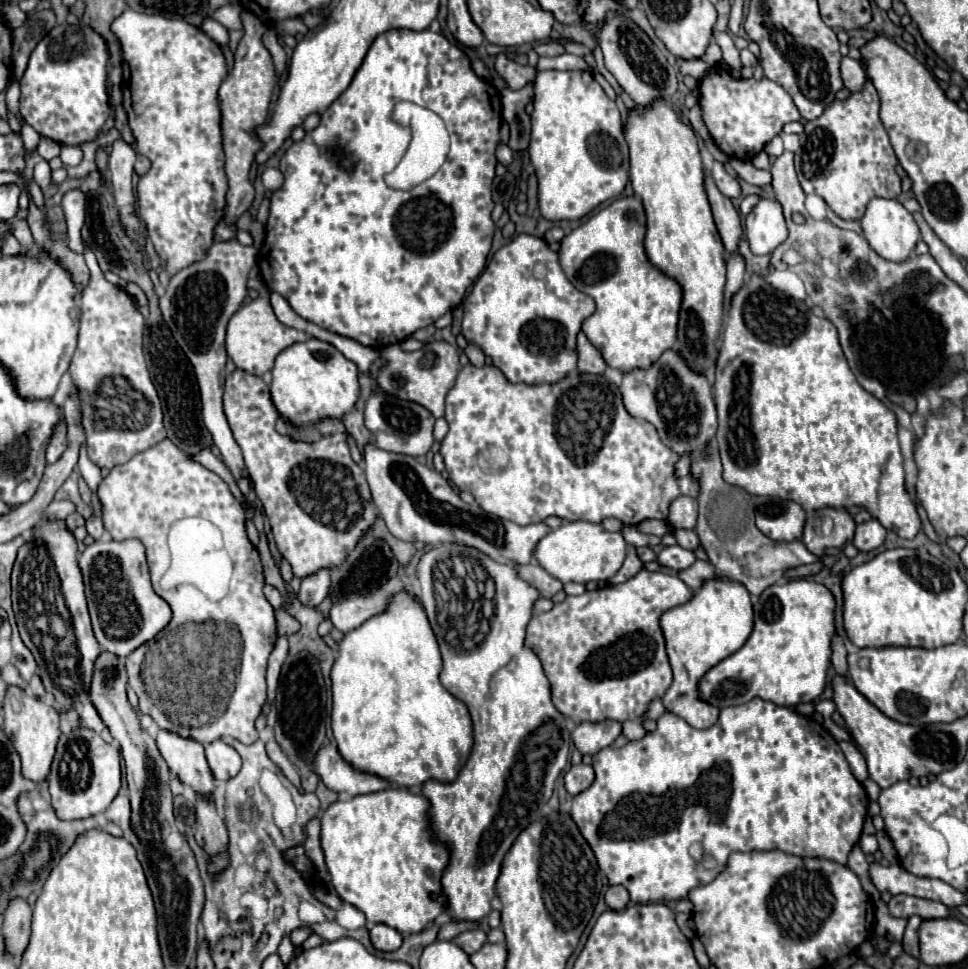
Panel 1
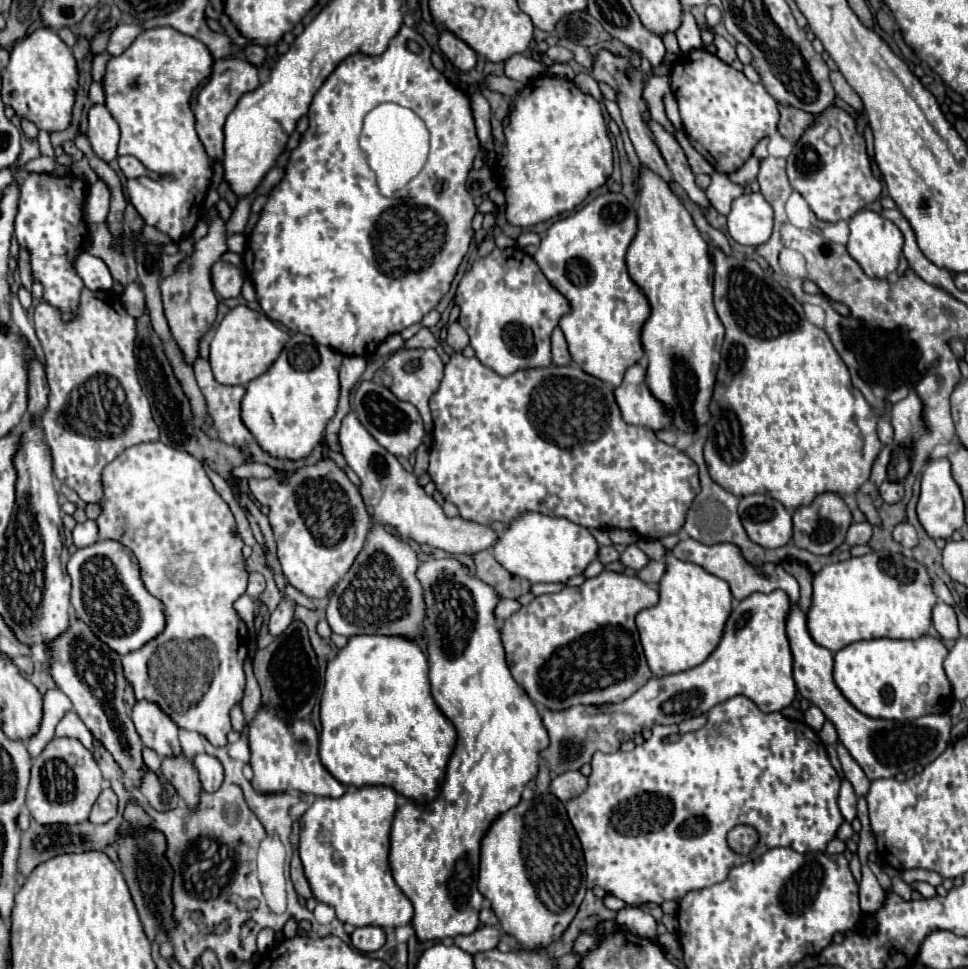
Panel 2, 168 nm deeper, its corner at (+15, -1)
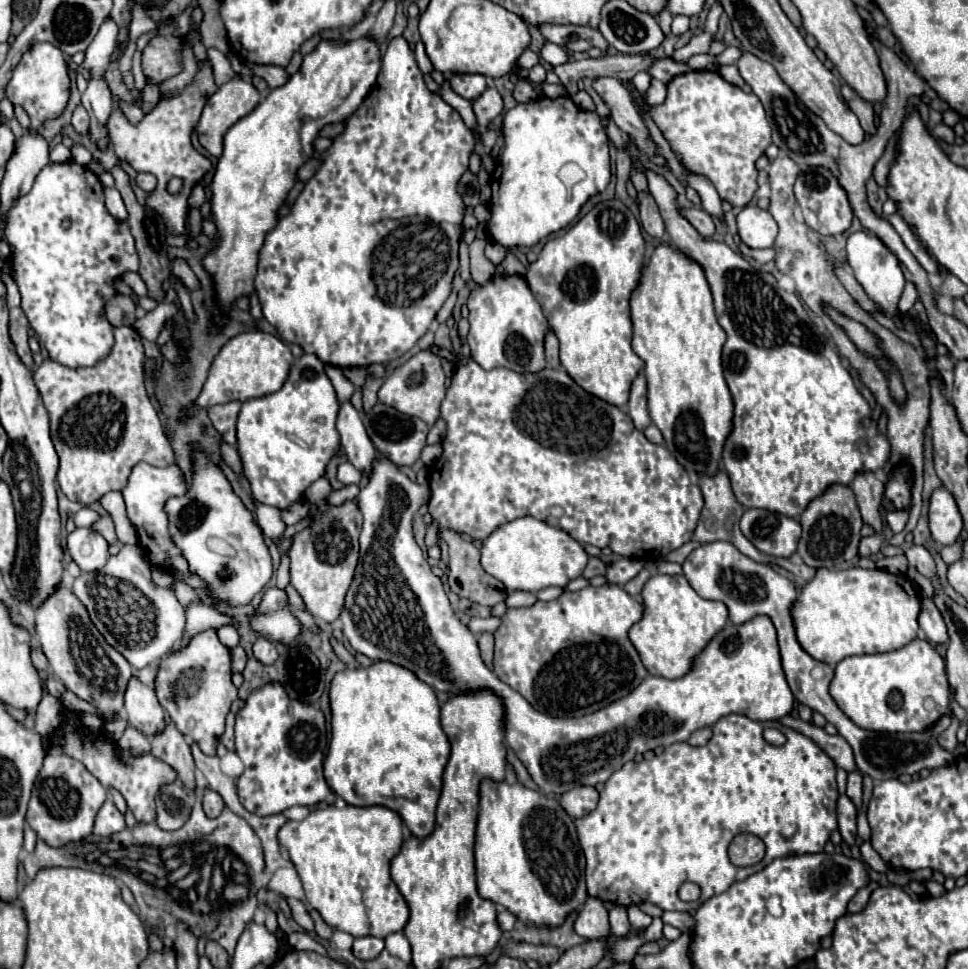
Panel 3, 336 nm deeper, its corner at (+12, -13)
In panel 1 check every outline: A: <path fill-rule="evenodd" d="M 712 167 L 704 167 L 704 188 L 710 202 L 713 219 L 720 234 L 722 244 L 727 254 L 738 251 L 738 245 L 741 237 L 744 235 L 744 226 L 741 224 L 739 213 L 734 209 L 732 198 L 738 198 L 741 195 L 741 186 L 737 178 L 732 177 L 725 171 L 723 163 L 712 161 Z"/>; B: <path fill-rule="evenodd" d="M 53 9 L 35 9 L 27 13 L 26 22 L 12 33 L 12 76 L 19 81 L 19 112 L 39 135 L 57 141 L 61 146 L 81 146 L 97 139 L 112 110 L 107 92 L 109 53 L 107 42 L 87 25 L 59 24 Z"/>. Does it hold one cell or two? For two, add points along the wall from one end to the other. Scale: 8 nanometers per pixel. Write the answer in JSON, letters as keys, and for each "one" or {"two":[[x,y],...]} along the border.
{"A":{"two":[[708,167],[708,173],[716,187],[730,199]]},"B":{"two":[[58,23],[35,45],[29,54],[19,80]]}}

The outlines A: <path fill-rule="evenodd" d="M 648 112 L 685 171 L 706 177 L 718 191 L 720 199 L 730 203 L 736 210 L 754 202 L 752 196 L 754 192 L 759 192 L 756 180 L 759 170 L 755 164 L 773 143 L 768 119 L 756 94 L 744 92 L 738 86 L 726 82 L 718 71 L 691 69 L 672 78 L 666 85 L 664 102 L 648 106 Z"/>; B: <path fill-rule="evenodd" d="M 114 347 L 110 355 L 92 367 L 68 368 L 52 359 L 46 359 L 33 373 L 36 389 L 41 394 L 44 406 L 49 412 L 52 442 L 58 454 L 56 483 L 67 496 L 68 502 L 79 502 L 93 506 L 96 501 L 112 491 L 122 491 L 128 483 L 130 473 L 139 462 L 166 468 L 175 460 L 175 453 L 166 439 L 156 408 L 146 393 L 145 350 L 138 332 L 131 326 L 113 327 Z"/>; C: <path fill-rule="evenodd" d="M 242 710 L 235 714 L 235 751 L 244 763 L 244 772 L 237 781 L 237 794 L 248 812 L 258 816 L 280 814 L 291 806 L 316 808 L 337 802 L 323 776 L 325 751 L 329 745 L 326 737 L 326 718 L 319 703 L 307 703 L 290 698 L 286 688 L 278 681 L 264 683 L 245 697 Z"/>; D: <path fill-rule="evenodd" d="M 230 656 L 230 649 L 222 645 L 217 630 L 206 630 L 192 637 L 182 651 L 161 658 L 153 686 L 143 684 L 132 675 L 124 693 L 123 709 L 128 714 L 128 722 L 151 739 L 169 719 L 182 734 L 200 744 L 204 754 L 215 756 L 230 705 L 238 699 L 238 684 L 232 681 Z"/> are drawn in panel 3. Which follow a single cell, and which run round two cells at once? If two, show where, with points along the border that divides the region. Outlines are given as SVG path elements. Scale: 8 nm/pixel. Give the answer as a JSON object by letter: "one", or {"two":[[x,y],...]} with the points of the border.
{"A":"one","B":"one","C":"one","D":{"two":[[154,685],[157,700],[168,718]]}}

